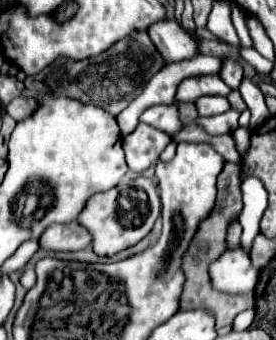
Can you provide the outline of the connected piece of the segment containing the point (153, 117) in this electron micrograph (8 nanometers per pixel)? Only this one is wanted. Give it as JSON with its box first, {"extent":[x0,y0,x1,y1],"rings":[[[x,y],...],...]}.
{"extent":[139,104,181,134],"rings":[[[157,104],[157,106],[151,106],[151,108],[147,108],[141,114],[139,122],[155,126],[155,128],[167,132],[167,134],[175,134],[181,128],[177,104]]]}

